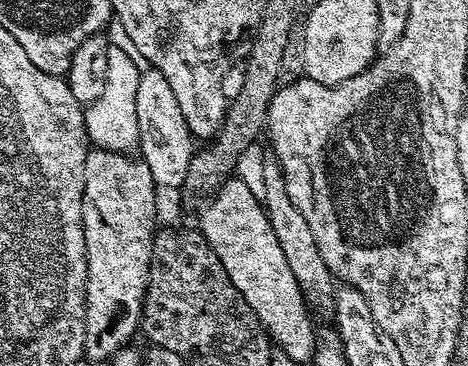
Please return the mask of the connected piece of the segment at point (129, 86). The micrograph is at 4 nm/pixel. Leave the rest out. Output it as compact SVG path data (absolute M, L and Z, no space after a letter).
M115 42L109 43L109 78L105 78L105 90L97 102L86 105L83 117L87 139L94 147L131 154L139 147L137 82L141 68L135 65L136 57L126 47L123 48L118 48Z

